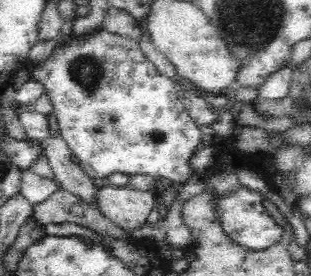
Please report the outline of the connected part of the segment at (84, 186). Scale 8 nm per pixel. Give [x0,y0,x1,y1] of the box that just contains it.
[42,132,95,204]

